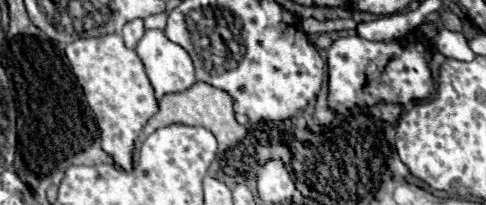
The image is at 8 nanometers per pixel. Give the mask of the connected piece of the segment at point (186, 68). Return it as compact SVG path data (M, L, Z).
M146 31L136 47L136 53L142 59L158 97L186 91L196 83L190 55L180 45L172 43L164 31Z

